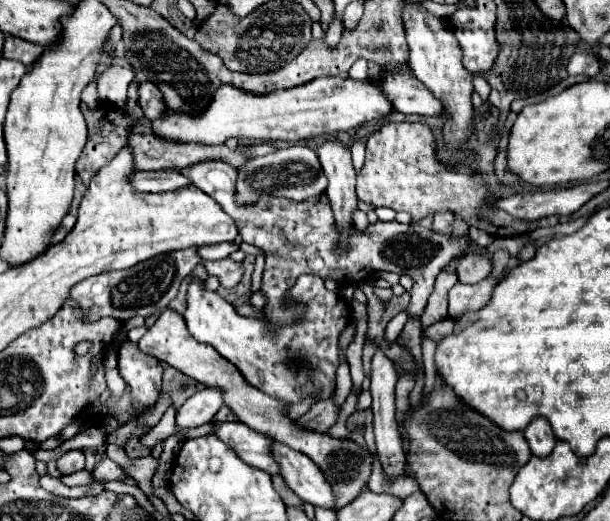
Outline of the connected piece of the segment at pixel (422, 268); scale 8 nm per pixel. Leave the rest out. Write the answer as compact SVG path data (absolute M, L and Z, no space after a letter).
M207 161L207 165L193 165L191 169L181 169L181 173L189 175L195 187L215 199L217 205L229 213L229 217L239 225L239 233L245 243L257 245L267 253L261 289L261 293L267 295L267 305L263 311L277 323L293 323L305 313L305 306L301 303L281 307L283 293L293 287L299 275L311 273L319 277L333 277L337 283L351 283L351 275L357 275L359 271L391 271L397 275L409 275L413 279L413 301L409 303L407 313L409 319L419 319L425 311L439 271L455 261L461 251L469 251L467 237L453 239L431 229L423 229L419 223L401 225L397 221L377 221L365 231L351 227L347 249L343 249L326 194L311 197L311 201L303 203L287 201L283 197L263 197L263 201L251 209L239 209L233 199L237 169L231 169L231 165Z

